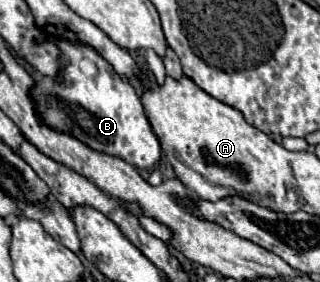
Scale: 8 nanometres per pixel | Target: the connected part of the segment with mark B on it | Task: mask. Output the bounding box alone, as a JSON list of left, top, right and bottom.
[29,35,161,169]

